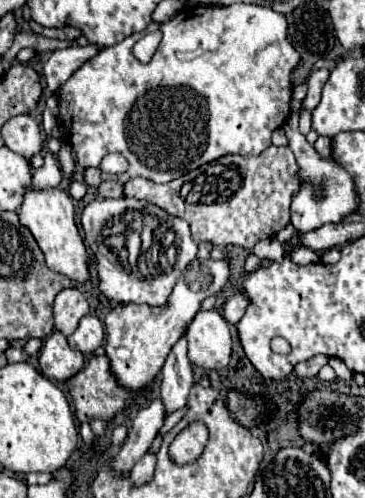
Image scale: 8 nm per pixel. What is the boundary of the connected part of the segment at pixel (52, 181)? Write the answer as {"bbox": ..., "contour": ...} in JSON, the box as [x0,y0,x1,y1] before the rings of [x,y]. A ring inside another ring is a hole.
{"bbox":[34,154,62,190],"contour":[[[46,154],[44,156],[44,166],[34,170],[34,188],[36,190],[48,190],[48,188],[56,188],[62,180],[62,172],[58,166],[58,160],[54,158],[54,154]]]}

